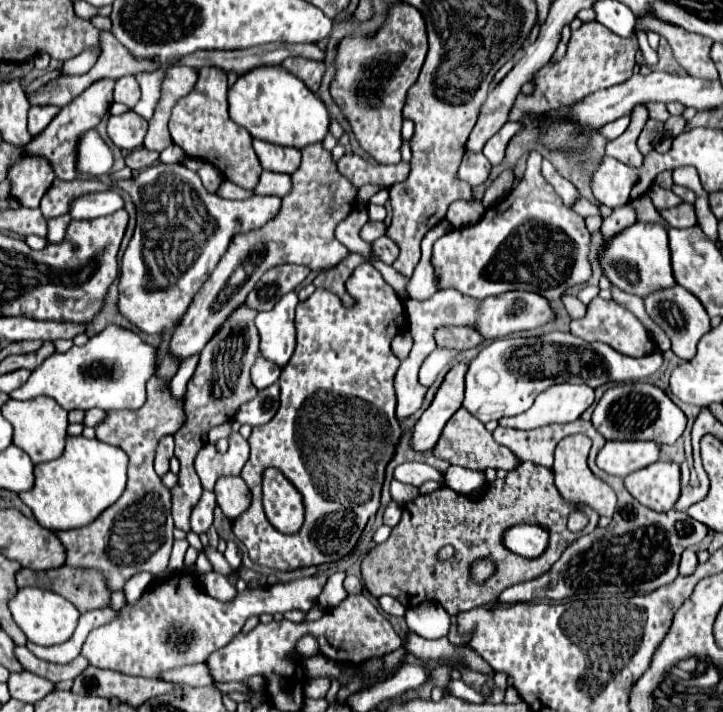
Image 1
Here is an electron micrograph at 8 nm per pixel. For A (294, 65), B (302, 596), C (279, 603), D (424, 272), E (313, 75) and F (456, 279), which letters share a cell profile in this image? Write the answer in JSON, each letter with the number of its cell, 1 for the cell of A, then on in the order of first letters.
{"A":1,"B":2,"C":2,"D":3,"E":1,"F":4}

